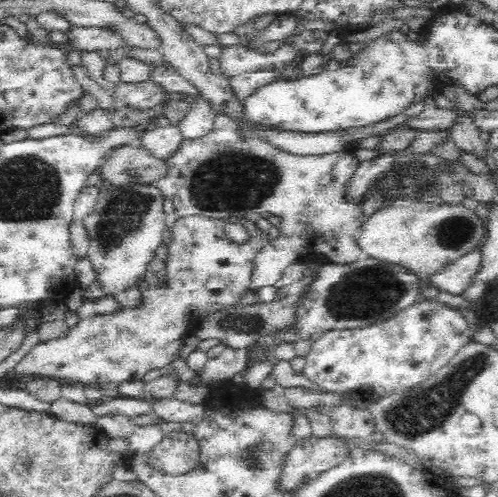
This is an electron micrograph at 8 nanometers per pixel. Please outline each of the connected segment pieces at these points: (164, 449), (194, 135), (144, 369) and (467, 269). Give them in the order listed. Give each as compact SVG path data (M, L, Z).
M181 430L166 436L151 453L154 467L170 474L181 475L196 468L200 458L200 447L194 436Z
M201 95L190 98L191 107L185 118L175 126L186 140L198 140L213 129L214 112L210 103Z
M200 215L179 217L169 229L171 239L164 261L166 274L158 286L143 285L137 305L132 305L130 308L118 308L112 314L94 314L90 318L80 320L80 323L70 328L66 337L36 345L14 367L15 373L21 376L52 377L60 381L82 384L110 385L114 383L115 386L122 382L143 381L143 377L149 371L164 368L175 361L184 344L182 340L190 330L190 318L202 316L204 310L216 313L238 304L248 292L256 255L269 244L266 233L260 231L256 223L248 220L247 217L238 217L233 221L242 224L250 238L240 244L233 242L224 233L224 226L228 221Z
M476 247L453 260L446 268L428 277L429 286L460 295L476 274L481 261L481 249Z

